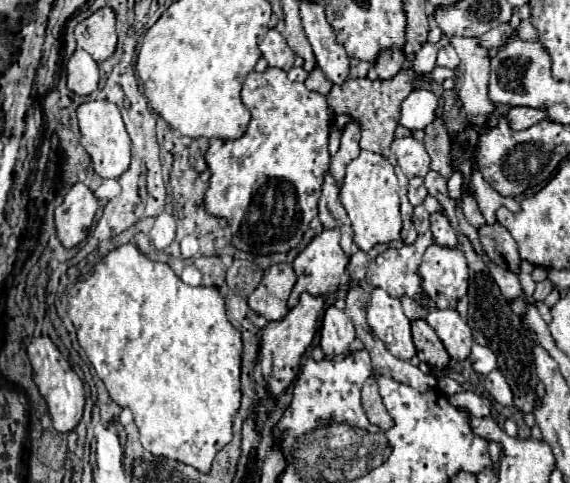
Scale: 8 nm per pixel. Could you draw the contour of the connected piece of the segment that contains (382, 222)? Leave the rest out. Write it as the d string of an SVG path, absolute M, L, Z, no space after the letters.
M361 151L357 159L347 165L347 175L341 187L341 203L353 225L353 241L359 249L369 251L379 243L391 243L401 235L401 215L399 215L399 185L391 163L371 151Z

